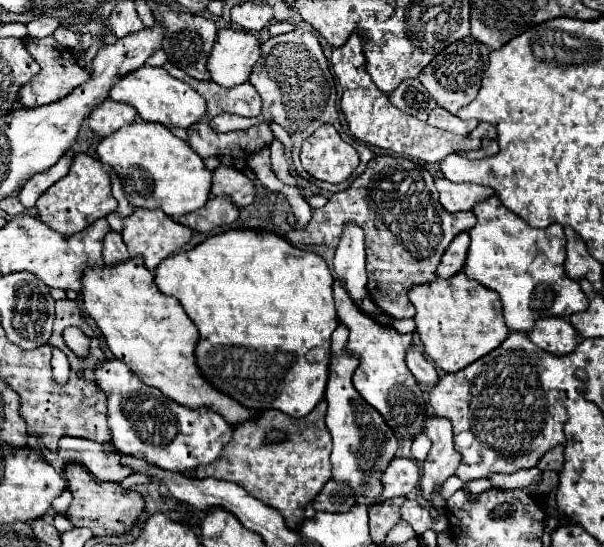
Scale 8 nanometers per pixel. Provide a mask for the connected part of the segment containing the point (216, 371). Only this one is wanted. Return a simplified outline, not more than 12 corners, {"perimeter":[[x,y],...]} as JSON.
{"perimeter":[[232,229],[154,271],[206,381],[308,415],[338,327],[326,261]]}

